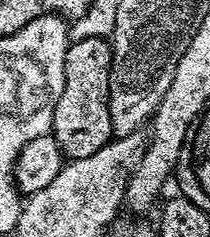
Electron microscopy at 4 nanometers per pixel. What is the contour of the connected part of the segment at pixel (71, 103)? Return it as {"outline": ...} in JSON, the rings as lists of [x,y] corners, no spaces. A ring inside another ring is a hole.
{"outline":[[[81,36],[73,41],[64,61],[64,87],[54,108],[51,135],[56,138],[65,159],[94,156],[98,148],[111,142],[114,135],[110,124],[108,89],[112,67],[112,44],[107,37]]]}

